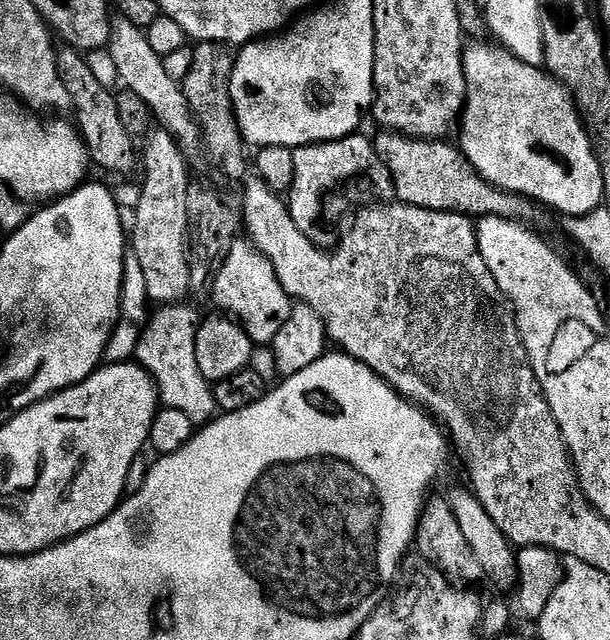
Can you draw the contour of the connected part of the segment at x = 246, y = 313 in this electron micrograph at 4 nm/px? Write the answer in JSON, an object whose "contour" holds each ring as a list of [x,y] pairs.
{"contour":[[[247,242],[235,245],[214,282],[213,302],[239,322],[256,345],[271,344],[291,315],[293,300],[280,285],[272,265]]]}

